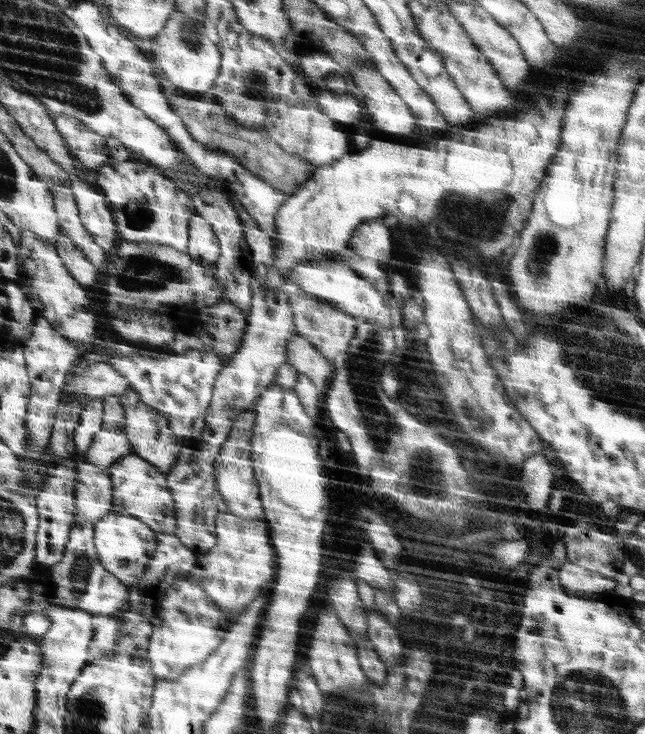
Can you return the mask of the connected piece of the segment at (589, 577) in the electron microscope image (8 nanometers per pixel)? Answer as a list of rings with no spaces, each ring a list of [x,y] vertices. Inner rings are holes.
[[[564,563],[558,570],[560,584],[568,596],[588,598],[614,590],[615,579],[606,578],[597,572],[590,572],[577,564]]]

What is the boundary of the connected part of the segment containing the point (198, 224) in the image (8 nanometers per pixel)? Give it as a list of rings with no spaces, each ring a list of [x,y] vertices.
[[[199,214],[192,216],[187,253],[202,267],[210,268],[210,264],[214,264],[222,256],[219,239],[214,233],[214,228],[207,219]]]

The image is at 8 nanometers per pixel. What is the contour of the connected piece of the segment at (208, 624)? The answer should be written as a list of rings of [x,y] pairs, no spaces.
[[[180,580],[176,582],[176,586],[172,586],[172,590],[168,590],[168,594],[164,596],[162,602],[162,610],[159,609],[160,624],[156,624],[156,632],[151,635],[152,642],[148,642],[149,661],[151,662],[152,674],[160,682],[170,682],[178,676],[184,675],[186,668],[192,668],[194,664],[200,664],[207,660],[210,652],[214,652],[218,648],[218,644],[222,642],[230,620],[226,618],[226,614],[216,606],[214,599],[210,598],[202,586],[196,586],[188,580]]]

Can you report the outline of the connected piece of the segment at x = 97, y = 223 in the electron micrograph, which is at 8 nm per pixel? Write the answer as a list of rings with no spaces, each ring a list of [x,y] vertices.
[[[79,178],[73,181],[73,192],[79,203],[83,225],[107,253],[112,251],[118,242],[117,224],[114,224],[113,212],[110,212],[106,204],[107,198]]]

